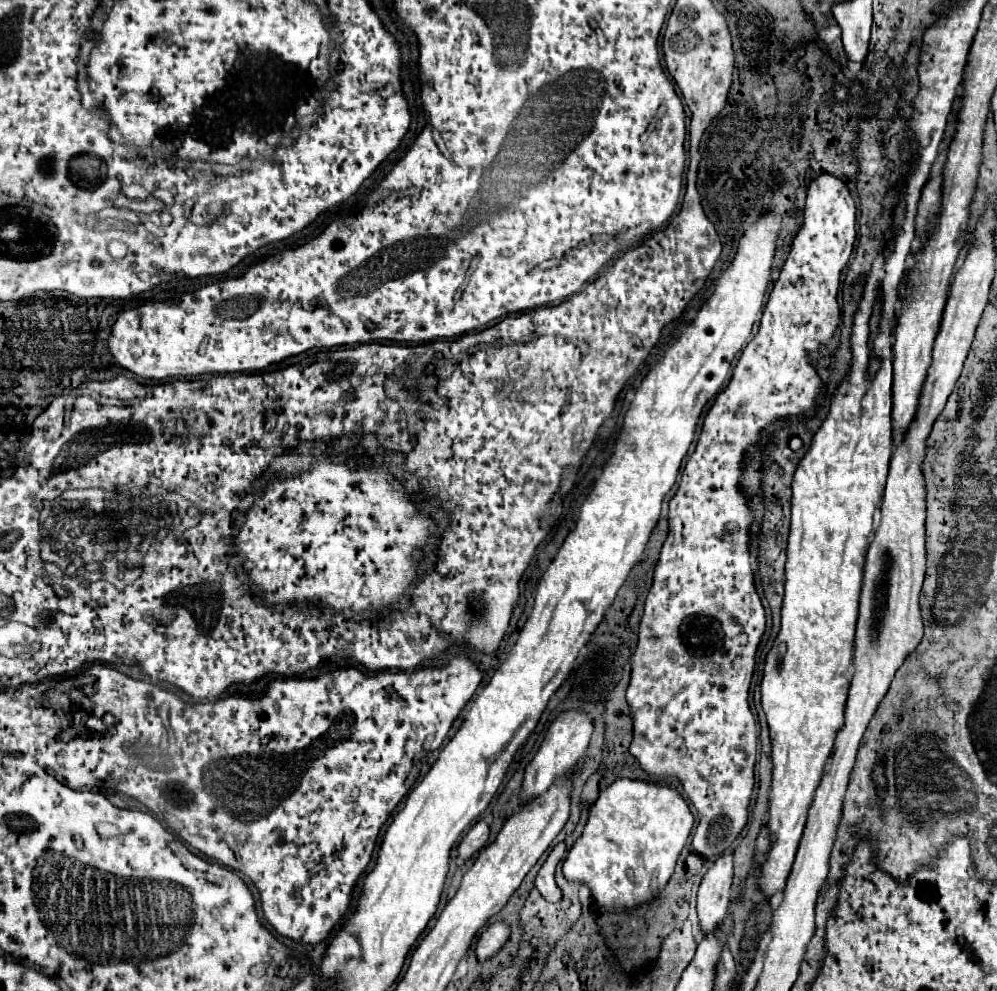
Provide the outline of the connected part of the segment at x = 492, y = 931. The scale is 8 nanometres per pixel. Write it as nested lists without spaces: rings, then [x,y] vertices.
[[[490,924],[484,928],[484,932],[480,934],[478,942],[476,942],[476,954],[478,954],[478,960],[484,962],[486,958],[494,956],[502,946],[504,942],[510,938],[510,928],[506,924]]]

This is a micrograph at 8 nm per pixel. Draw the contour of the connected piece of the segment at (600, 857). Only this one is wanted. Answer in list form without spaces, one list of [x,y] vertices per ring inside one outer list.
[[[618,778],[598,796],[594,806],[590,808],[584,832],[568,852],[562,874],[568,882],[586,884],[592,892],[594,904],[604,912],[634,910],[640,904],[652,902],[666,888],[670,876],[674,874],[676,860],[690,838],[692,824],[694,816],[686,800],[676,790],[642,780]]]

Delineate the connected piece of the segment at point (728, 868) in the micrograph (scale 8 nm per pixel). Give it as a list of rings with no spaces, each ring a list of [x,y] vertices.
[[[732,854],[716,858],[698,888],[698,918],[702,932],[712,932],[728,912],[732,888]]]

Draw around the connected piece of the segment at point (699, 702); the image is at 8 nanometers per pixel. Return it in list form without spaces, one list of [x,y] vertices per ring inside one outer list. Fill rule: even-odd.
[[[818,174],[808,186],[804,224],[770,292],[758,334],[742,350],[730,384],[708,410],[696,450],[682,472],[676,496],[670,500],[670,532],[646,598],[638,646],[632,654],[632,676],[626,690],[626,702],[634,720],[630,754],[646,774],[660,780],[676,778],[682,784],[700,816],[696,838],[692,838],[692,850],[700,856],[718,856],[738,838],[748,822],[748,806],[755,784],[759,726],[750,712],[748,690],[756,666],[756,650],[766,630],[766,612],[754,584],[754,572],[758,568],[758,558],[754,558],[750,548],[754,514],[748,506],[750,498],[740,490],[746,450],[760,448],[762,430],[772,422],[814,410],[822,390],[822,378],[814,370],[806,346],[812,342],[816,346],[828,344],[838,328],[840,306],[836,296],[840,274],[852,256],[854,242],[856,202],[846,182],[840,182],[832,174]]]

